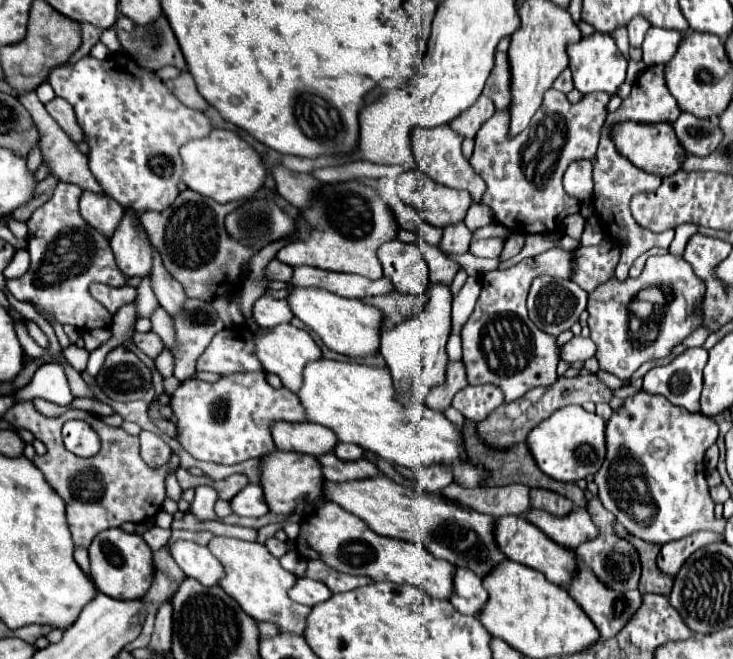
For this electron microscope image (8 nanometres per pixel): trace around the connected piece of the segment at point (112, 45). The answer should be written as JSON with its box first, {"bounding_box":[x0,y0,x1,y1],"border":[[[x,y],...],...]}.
{"bounding_box":[100,27,120,53],"border":[[[110,27],[110,29],[104,29],[102,31],[102,37],[100,37],[100,41],[110,49],[110,53],[118,53],[120,51],[120,43],[118,43],[118,39],[116,39],[116,31]]]}

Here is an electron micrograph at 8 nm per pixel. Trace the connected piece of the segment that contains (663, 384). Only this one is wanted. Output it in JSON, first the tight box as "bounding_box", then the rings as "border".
{"bounding_box":[644,347,708,411],"border":[[[690,347],[668,365],[652,367],[644,375],[644,389],[648,393],[664,395],[668,401],[686,407],[688,411],[700,411],[698,399],[702,391],[702,369],[708,359],[704,347]]]}

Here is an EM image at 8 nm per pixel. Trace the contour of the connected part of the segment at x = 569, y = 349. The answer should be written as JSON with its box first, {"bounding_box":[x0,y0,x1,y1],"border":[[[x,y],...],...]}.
{"bounding_box":[560,335,596,363],"border":[[[574,335],[560,349],[560,357],[564,361],[570,361],[570,363],[584,363],[594,353],[596,353],[596,345],[592,345],[592,341],[590,339],[584,339],[582,335]]]}

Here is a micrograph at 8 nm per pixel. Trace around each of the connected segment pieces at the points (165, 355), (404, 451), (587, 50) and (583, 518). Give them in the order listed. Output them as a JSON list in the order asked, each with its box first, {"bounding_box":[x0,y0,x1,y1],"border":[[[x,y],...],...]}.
[{"bounding_box":[154,349,174,377],"border":[[[164,349],[164,351],[154,359],[154,363],[156,363],[156,369],[158,369],[158,373],[160,373],[162,377],[172,377],[172,373],[174,373],[174,355],[172,355],[170,349]]]},{"bounding_box":[298,359,490,489],"border":[[[320,359],[304,367],[304,383],[298,397],[308,411],[308,421],[332,429],[340,441],[356,443],[390,463],[414,471],[420,467],[442,465],[452,471],[456,485],[470,489],[482,487],[490,475],[482,463],[474,463],[470,457],[462,459],[460,429],[444,413],[428,409],[422,395],[414,393],[408,407],[398,401],[388,367]]]},{"bounding_box":[566,33,626,95],"border":[[[594,33],[590,37],[582,37],[578,43],[572,43],[566,47],[568,59],[570,59],[570,69],[574,77],[574,87],[580,93],[594,93],[594,91],[604,91],[608,95],[614,95],[616,89],[624,83],[626,77],[626,59],[620,55],[614,39],[610,35]]]},{"bounding_box":[526,507,596,549],"border":[[[574,507],[564,517],[544,513],[542,509],[530,509],[526,513],[526,519],[538,529],[542,529],[552,541],[562,543],[570,549],[576,549],[580,543],[596,537],[596,527],[592,525],[588,513],[580,507]]]}]

